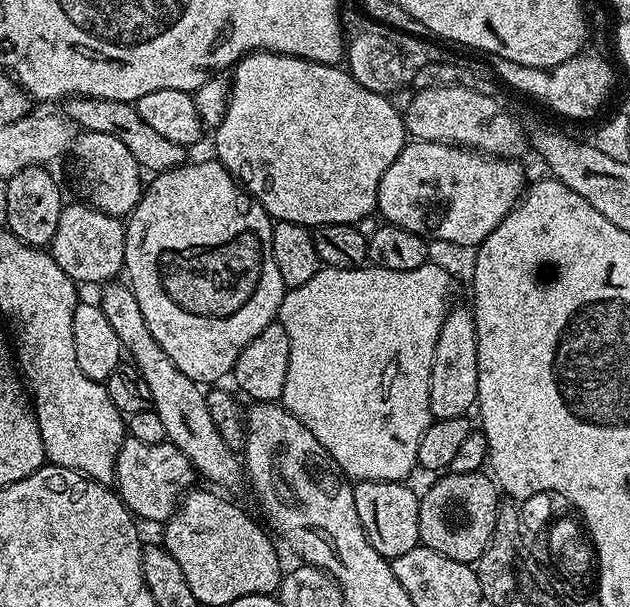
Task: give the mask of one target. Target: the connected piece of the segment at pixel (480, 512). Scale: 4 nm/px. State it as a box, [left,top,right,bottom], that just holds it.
[418,472,498,563]

